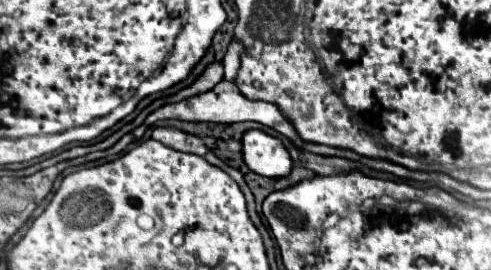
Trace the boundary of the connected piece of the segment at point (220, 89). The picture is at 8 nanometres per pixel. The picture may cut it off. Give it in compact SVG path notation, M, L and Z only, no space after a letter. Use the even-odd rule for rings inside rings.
M220 81L212 91L208 93L202 93L202 95L194 95L190 99L184 99L180 103L172 103L172 105L164 105L160 107L158 111L154 111L152 115L148 115L148 119L144 121L142 127L138 127L134 133L128 133L124 135L112 149L108 151L98 151L96 153L96 159L104 159L108 155L118 155L130 141L134 139L140 139L144 135L144 131L148 127L152 127L156 121L162 121L162 119L180 119L180 121L200 121L200 123L222 123L222 125L232 125L232 123L244 123L244 121L256 121L264 127L270 127L274 131L278 131L282 137L290 139L298 149L308 149L312 153L312 149L320 147L320 145L308 145L304 141L300 141L296 137L296 131L292 129L292 125L288 125L288 121L284 121L284 115L272 105L272 103L264 103L264 101L248 101L246 97L240 97L240 93L236 93L236 85L232 85L232 81ZM138 133L138 135L136 135Z

